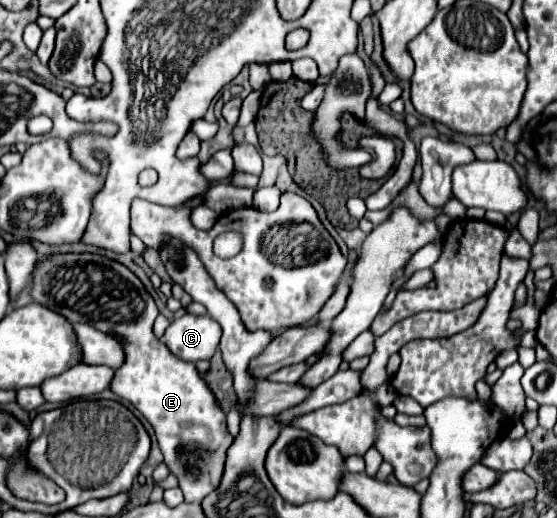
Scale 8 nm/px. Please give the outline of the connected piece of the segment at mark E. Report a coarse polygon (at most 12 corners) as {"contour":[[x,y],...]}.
{"contour":[[42,256],[34,302],[122,342],[110,390],[152,424],[184,502],[234,438],[196,366],[154,336],[124,264]]}

